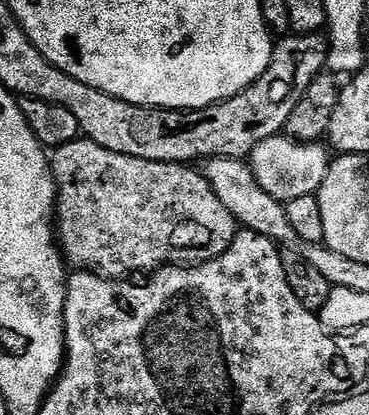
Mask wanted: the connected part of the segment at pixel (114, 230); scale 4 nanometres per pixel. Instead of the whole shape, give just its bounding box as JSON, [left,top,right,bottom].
[53,138,237,278]

